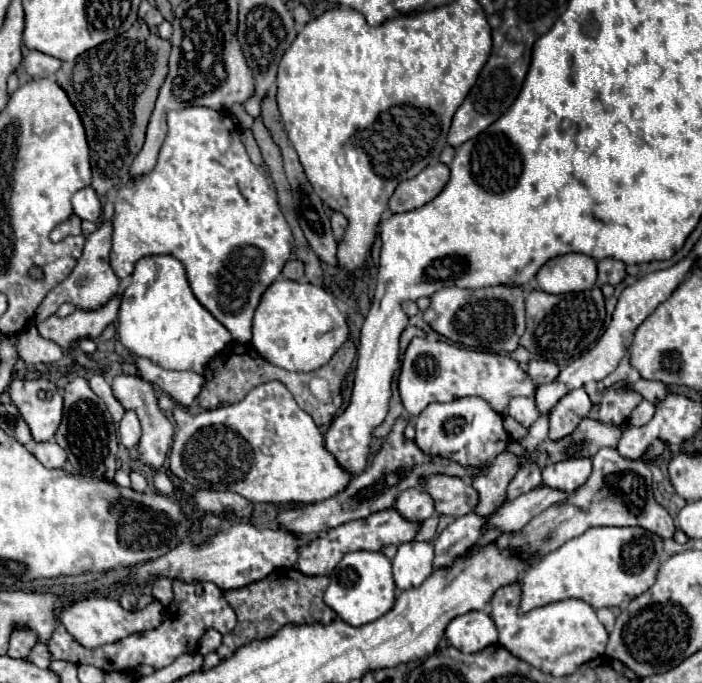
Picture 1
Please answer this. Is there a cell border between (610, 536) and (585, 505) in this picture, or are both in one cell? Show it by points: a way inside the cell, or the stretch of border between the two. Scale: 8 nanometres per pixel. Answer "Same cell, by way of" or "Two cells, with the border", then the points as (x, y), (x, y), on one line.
Two cells, with the border (589, 529), (600, 526), (637, 526), (656, 533), (664, 540)

